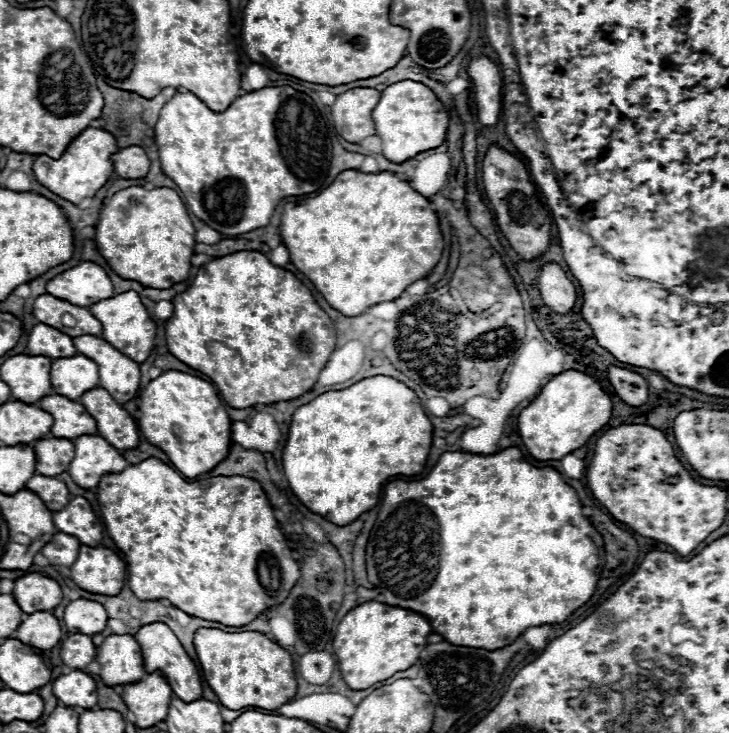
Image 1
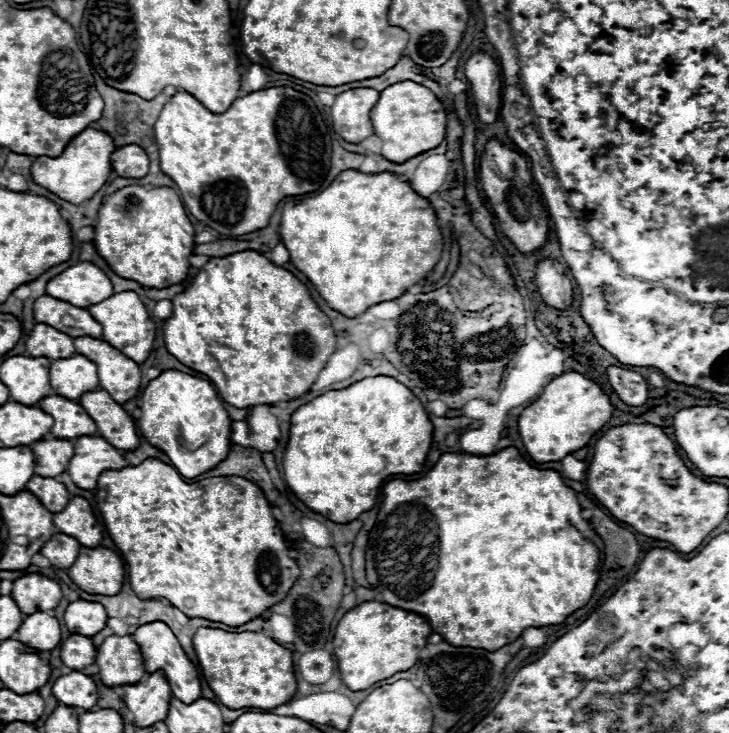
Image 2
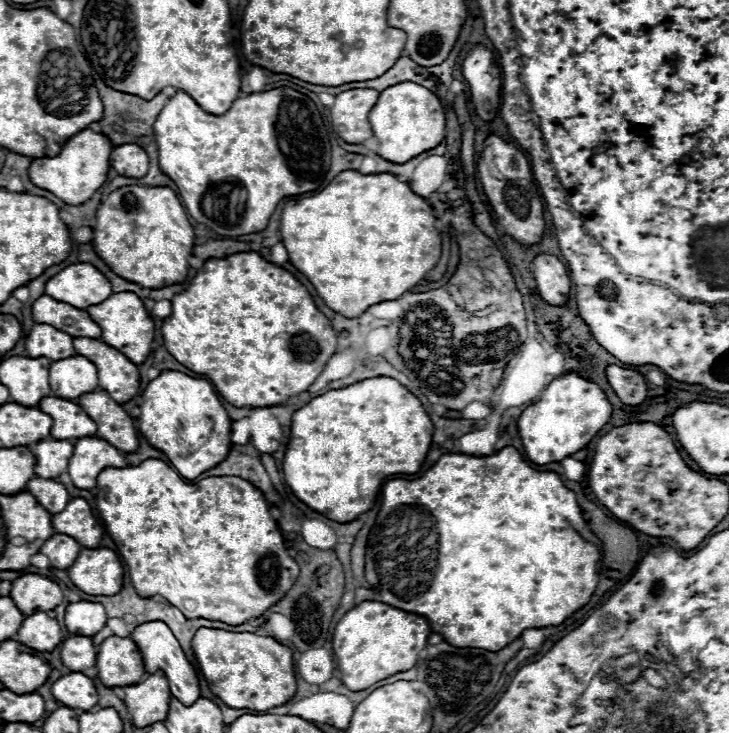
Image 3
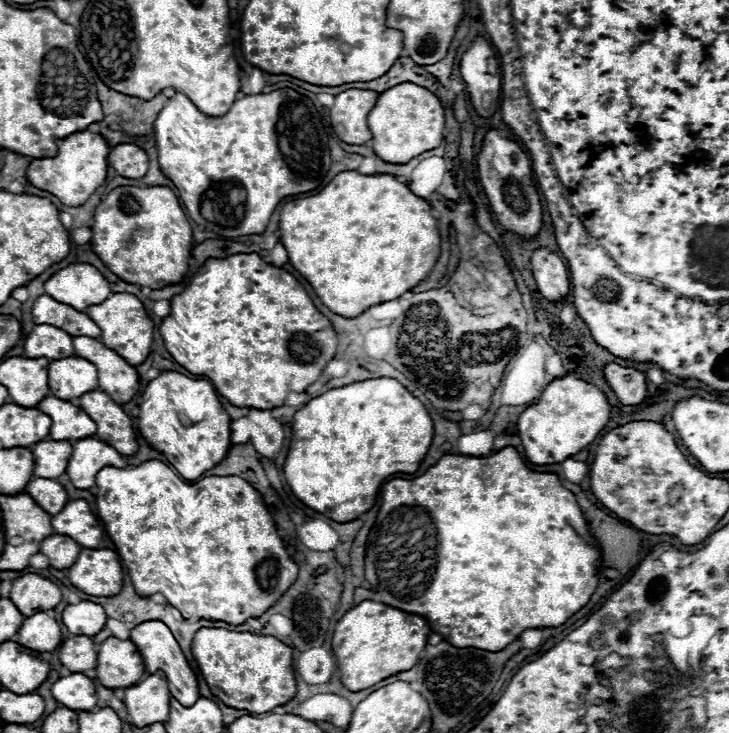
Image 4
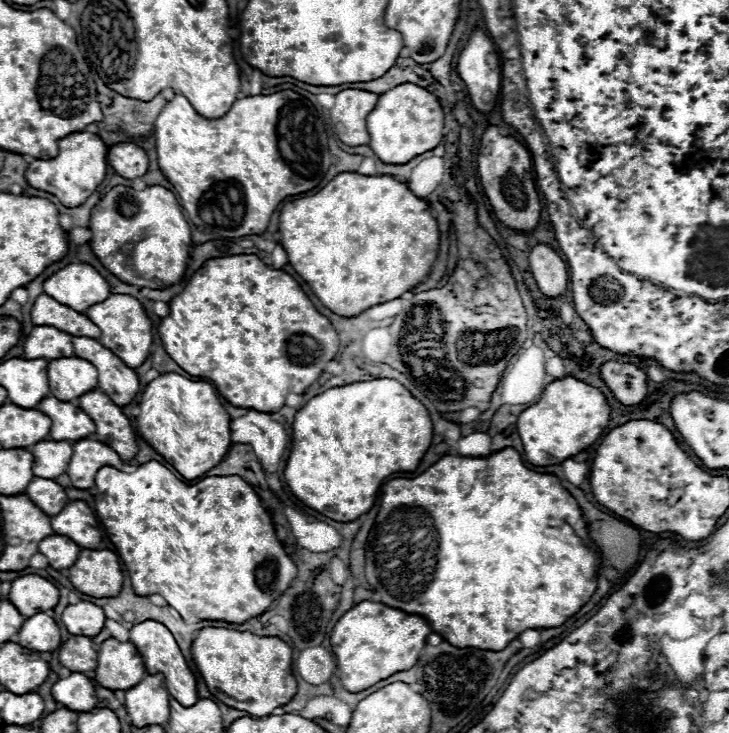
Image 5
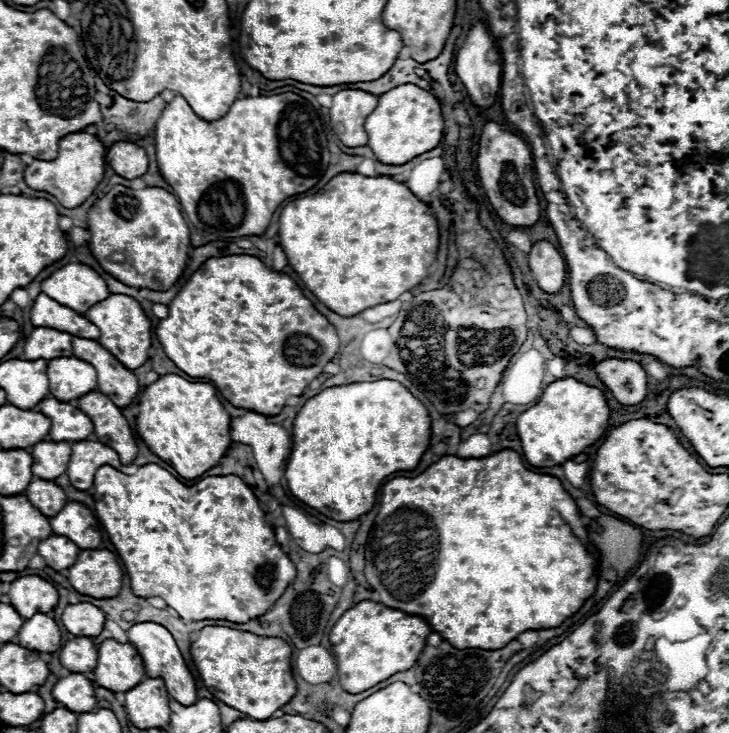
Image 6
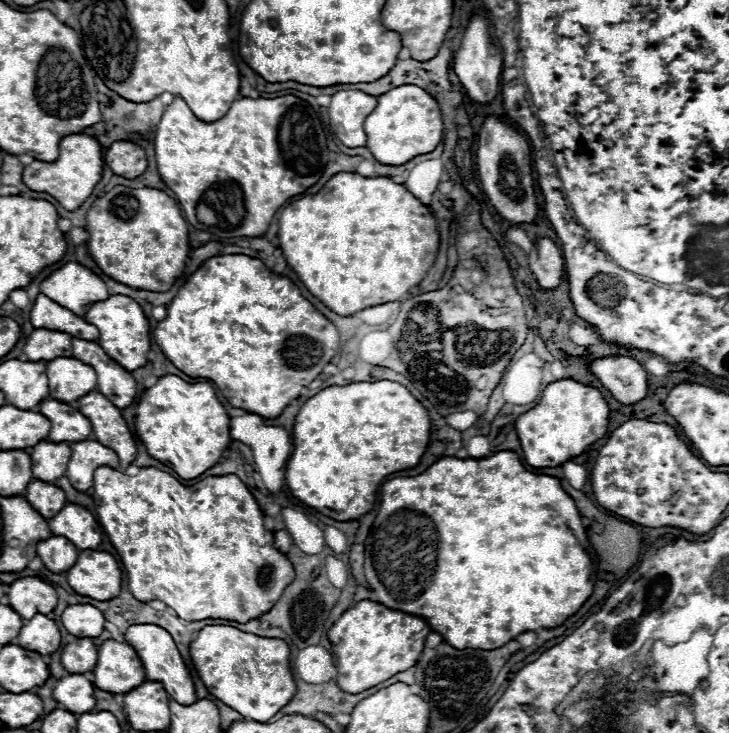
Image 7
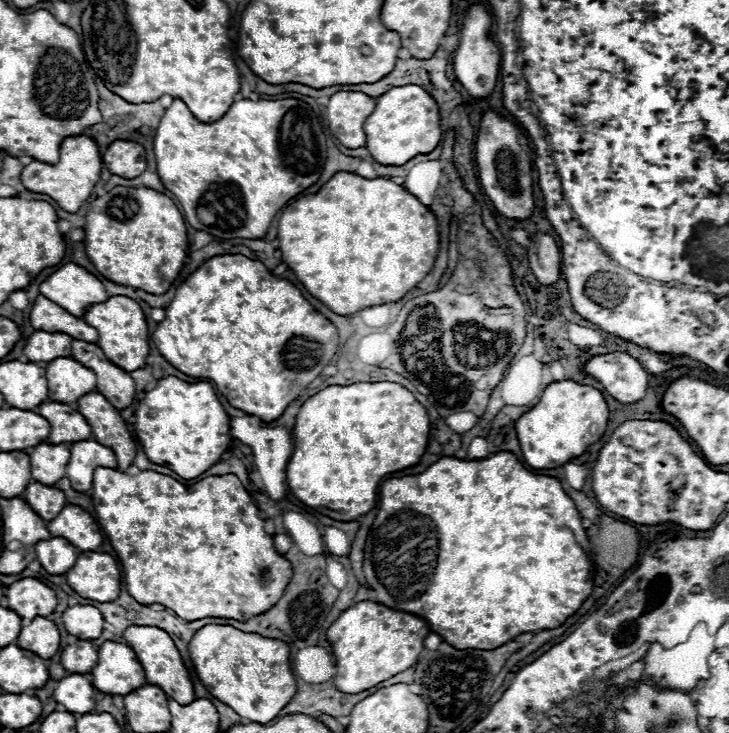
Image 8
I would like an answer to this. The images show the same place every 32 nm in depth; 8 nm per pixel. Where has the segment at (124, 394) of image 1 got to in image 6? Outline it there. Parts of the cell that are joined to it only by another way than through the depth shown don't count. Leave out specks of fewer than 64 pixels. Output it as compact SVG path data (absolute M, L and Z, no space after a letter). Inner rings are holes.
M72 338L74 356L90 362L98 372L98 392L104 392L116 406L124 408L138 392L138 378L120 360L116 360L96 340Z

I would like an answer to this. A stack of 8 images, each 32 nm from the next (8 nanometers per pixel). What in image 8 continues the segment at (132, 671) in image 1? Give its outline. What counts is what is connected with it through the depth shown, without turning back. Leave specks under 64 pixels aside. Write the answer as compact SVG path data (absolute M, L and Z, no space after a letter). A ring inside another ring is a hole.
M106 640L98 652L98 664L92 668L92 684L106 694L122 694L146 684L144 668L128 644Z

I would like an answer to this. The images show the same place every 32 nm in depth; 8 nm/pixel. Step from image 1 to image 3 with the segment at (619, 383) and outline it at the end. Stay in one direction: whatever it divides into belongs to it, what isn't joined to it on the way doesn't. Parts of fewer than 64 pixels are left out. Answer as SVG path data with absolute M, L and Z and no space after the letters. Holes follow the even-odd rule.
M610 364L606 368L606 378L612 386L612 390L618 394L618 398L628 404L628 406L638 406L646 400L648 394L648 384L642 374L636 370L626 370L620 366Z

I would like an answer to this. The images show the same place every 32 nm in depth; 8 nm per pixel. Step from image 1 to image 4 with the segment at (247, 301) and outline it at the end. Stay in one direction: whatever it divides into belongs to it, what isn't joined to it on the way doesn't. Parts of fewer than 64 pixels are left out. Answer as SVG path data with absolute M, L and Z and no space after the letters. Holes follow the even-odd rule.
M254 252L208 258L186 290L170 300L170 308L170 316L166 316L160 326L166 350L188 372L206 376L216 392L238 408L270 410L282 406L290 392L300 394L318 380L338 348L330 320L316 310L304 286L290 272L266 264Z

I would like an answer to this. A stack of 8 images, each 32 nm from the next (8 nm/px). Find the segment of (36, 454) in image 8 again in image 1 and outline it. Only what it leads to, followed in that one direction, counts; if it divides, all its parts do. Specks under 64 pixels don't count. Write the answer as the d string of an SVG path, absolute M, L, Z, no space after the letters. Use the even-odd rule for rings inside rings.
M42 438L32 442L36 454L36 472L42 476L58 476L68 470L68 464L74 456L72 440Z

